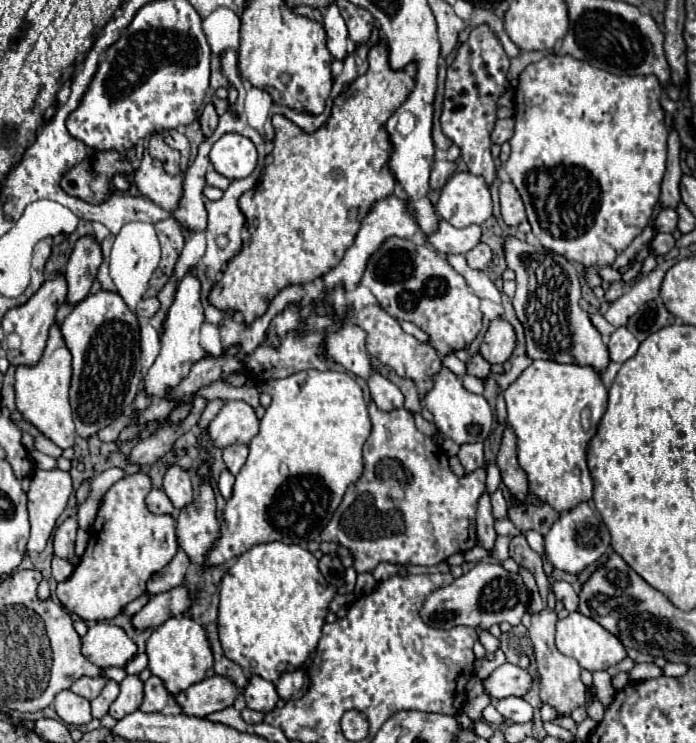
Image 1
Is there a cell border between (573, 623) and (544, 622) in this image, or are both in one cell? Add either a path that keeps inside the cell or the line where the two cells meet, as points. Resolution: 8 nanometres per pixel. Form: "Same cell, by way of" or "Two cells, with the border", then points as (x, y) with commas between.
Two cells, with the border (557, 620), (557, 624), (555, 625), (556, 646), (564, 656), (569, 656), (571, 657), (571, 659), (576, 659), (581, 669)

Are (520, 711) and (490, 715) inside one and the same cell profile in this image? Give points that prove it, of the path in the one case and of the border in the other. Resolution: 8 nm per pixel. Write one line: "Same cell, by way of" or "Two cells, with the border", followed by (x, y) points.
Two cells, with the border (494, 702), (496, 710), (498, 710), (498, 712), (505, 718), (506, 722)

